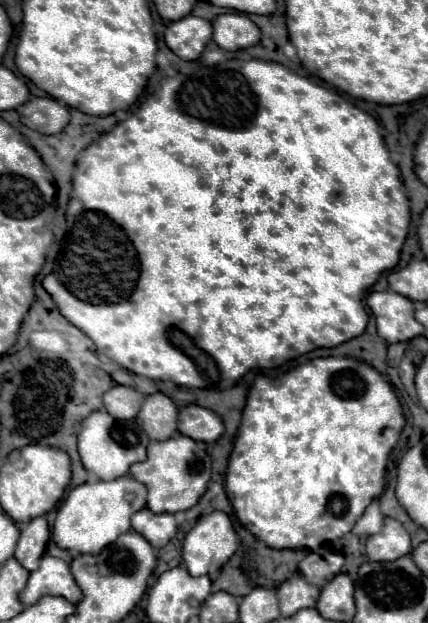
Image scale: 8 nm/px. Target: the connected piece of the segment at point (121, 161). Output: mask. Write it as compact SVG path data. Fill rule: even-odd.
M232 59L216 67L202 65L196 73L166 79L162 85L164 87L150 95L134 115L88 145L78 157L74 187L66 211L68 225L80 225L78 219L82 211L112 215L112 221L120 223L118 227L124 227L122 231L128 231L134 253L130 257L108 261L100 261L100 255L94 253L88 255L84 263L72 263L76 259L66 257L66 261L62 261L62 265L42 281L60 315L84 331L94 341L98 353L110 357L124 369L154 381L174 381L176 385L190 389L212 387L224 390L252 369L276 368L314 349L336 347L362 335L368 325L368 313L362 305L364 293L384 271L398 265L400 249L410 225L410 203L400 181L400 169L390 159L390 151L380 135L376 119L340 97L338 91L312 83L308 77L300 77L284 65L260 59L244 63ZM252 223L256 223L256 227L268 227L268 231L252 231ZM140 275L148 275L148 287L140 285ZM184 341L192 341L196 349L202 351L184 349Z

